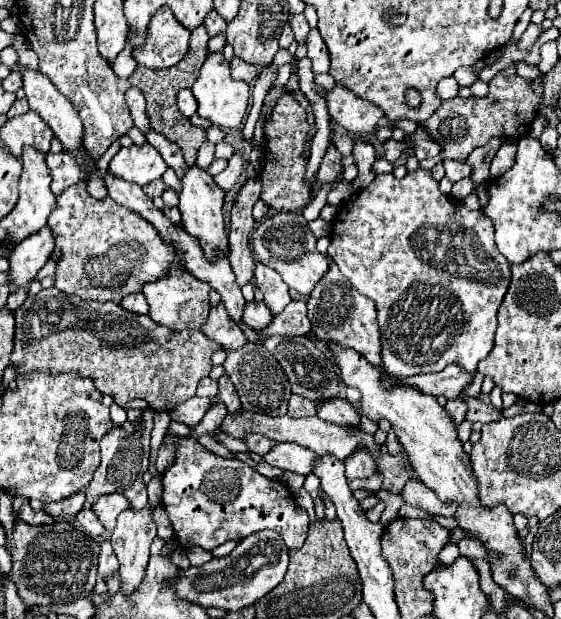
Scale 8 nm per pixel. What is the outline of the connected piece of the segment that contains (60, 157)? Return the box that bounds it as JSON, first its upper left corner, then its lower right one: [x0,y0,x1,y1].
[45,151,91,195]

